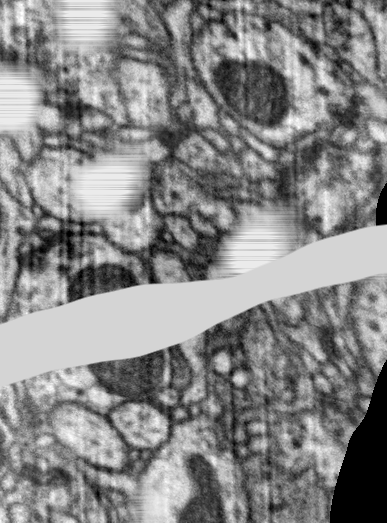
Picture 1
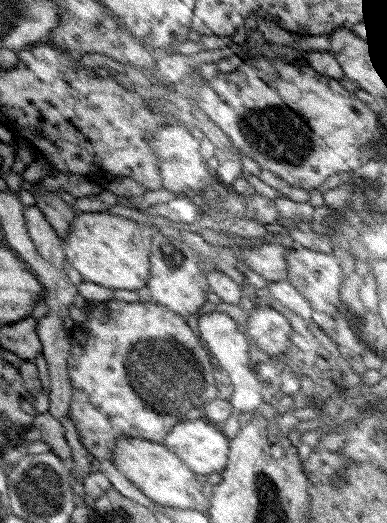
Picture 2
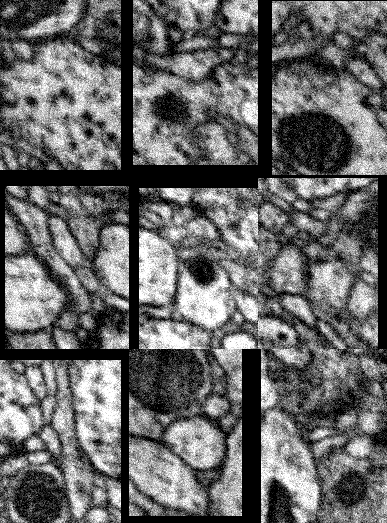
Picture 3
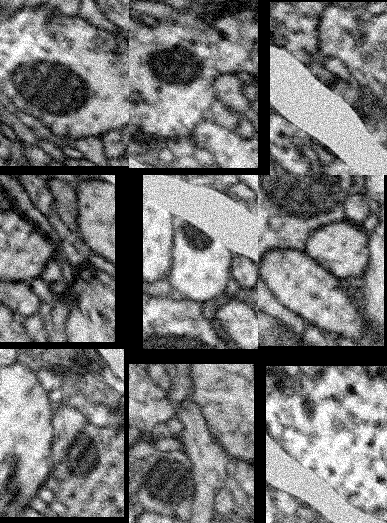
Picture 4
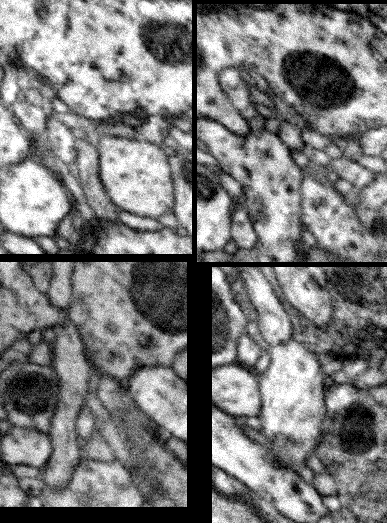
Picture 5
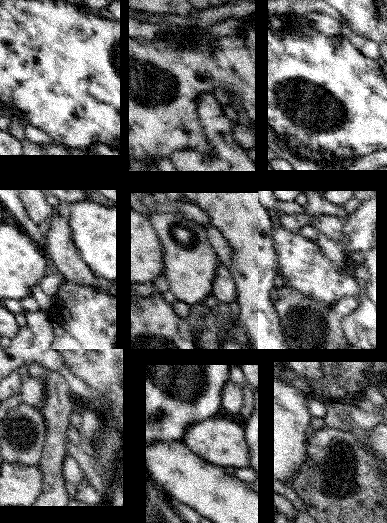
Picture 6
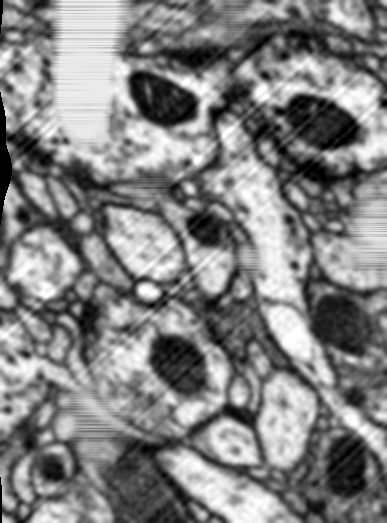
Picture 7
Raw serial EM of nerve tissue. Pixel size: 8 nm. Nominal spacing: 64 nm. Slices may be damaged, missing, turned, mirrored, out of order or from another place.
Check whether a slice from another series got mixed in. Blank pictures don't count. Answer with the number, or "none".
none

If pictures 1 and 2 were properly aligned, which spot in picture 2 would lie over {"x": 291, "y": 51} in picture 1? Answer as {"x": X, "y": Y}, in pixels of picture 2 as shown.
{"x": 307, "y": 91}

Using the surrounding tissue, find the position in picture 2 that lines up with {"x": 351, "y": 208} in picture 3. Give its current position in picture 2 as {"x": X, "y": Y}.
{"x": 341, "y": 194}

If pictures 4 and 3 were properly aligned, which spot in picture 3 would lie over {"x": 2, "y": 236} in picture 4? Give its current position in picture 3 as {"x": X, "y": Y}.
{"x": 21, "y": 283}

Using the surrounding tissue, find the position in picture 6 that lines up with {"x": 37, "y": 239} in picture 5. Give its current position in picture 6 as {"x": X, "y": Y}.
{"x": 10, "y": 304}

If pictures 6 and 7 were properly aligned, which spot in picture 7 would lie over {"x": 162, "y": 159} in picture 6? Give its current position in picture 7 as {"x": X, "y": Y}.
{"x": 183, "y": 179}

